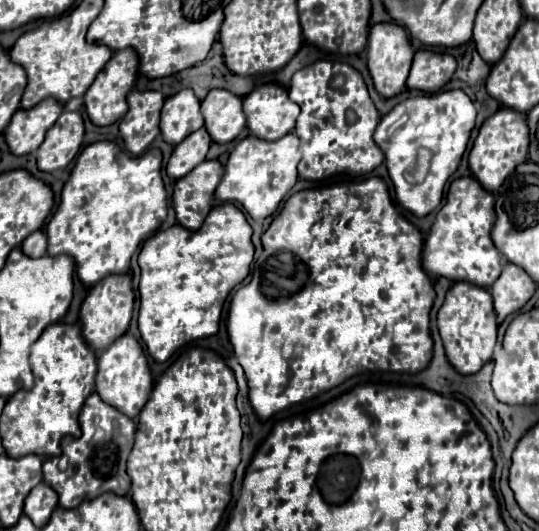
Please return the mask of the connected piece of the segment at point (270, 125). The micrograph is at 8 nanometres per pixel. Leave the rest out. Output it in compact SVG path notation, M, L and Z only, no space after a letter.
M260 85L242 101L246 127L252 135L264 141L276 141L288 135L298 119L300 107L290 101L288 91L280 85Z

